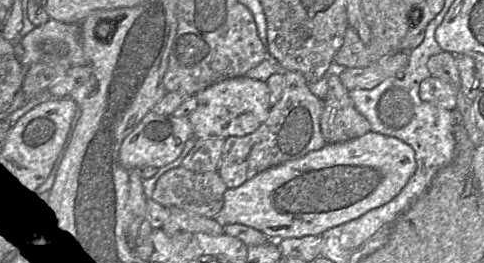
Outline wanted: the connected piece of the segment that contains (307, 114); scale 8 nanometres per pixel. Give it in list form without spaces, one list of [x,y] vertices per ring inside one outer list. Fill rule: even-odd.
[[[284,71],[281,98],[270,108],[265,122],[249,135],[225,139],[218,172],[227,188],[237,188],[264,170],[323,148],[326,142],[320,129],[322,111],[323,101],[310,92],[304,76]]]

